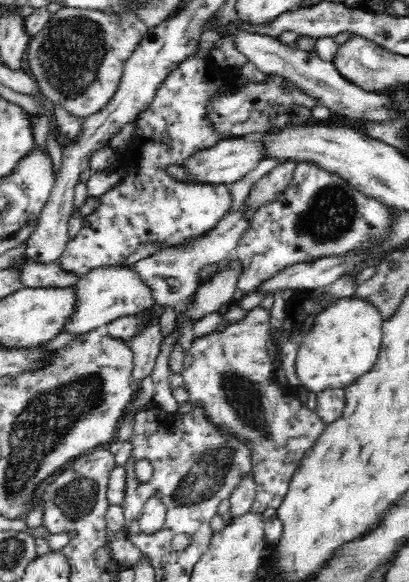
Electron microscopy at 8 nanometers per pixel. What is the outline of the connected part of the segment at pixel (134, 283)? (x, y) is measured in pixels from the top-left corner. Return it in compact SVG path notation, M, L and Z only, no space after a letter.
M95 266L87 274L79 277L75 287L74 312L68 317L63 332L84 334L91 330L104 330L104 327L117 318L139 315L156 308L151 289L145 285L139 273L125 266Z

